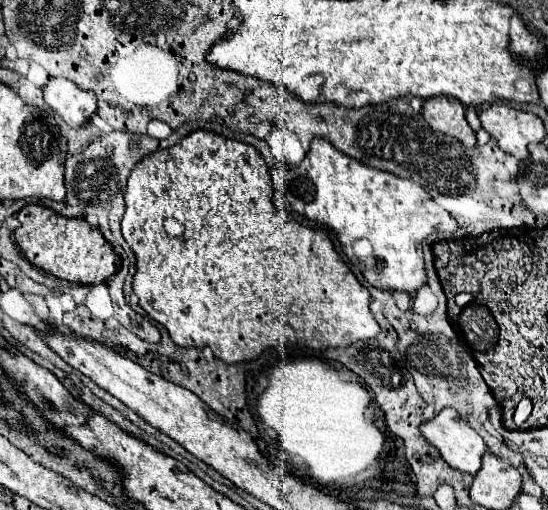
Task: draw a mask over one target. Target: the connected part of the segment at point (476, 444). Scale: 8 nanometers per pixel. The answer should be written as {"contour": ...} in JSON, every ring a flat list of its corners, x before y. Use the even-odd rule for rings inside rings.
{"contour":[[445,407,433,419,421,423,419,431,453,469,475,475,481,467,487,445,453,407]]}

